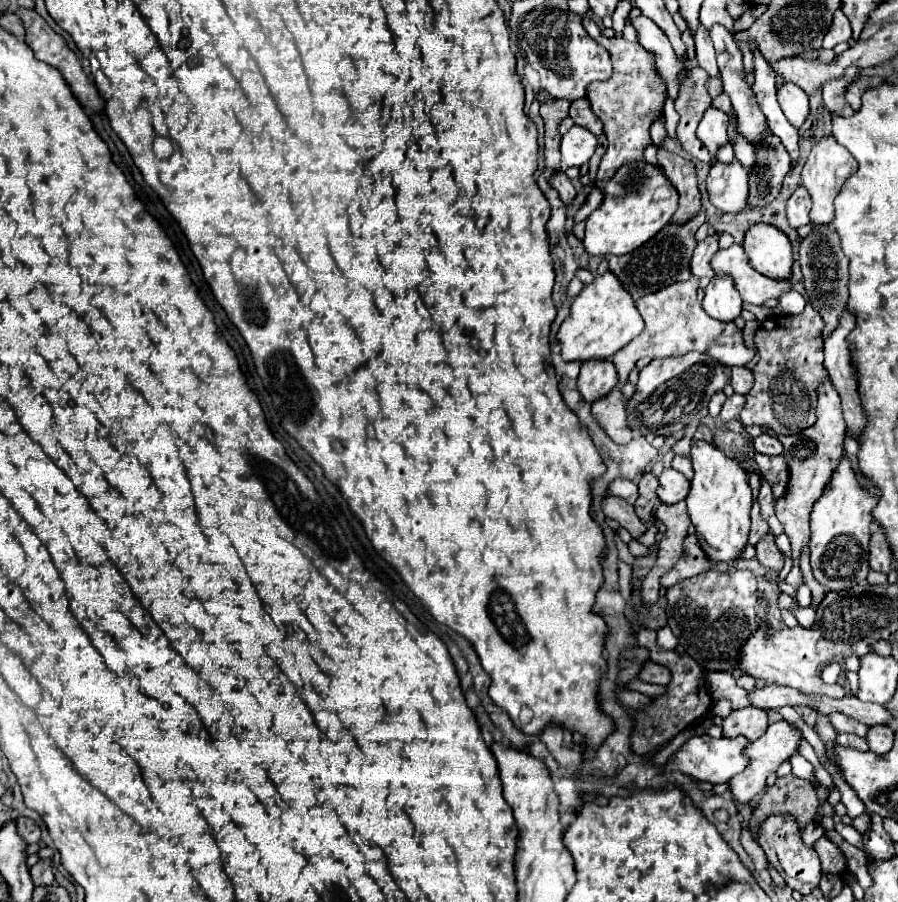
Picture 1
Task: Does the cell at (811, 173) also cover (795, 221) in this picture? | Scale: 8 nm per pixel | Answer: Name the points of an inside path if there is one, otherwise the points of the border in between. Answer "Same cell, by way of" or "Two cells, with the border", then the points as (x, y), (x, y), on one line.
Two cells, with the border (801, 185), (804, 186), (804, 188), (808, 191), (808, 194), (810, 194), (810, 198), (812, 201), (812, 207), (809, 213), (810, 223)

